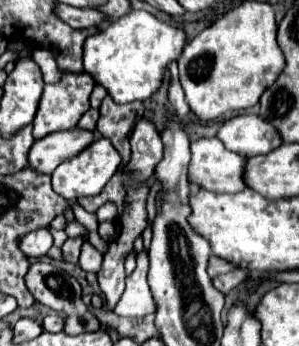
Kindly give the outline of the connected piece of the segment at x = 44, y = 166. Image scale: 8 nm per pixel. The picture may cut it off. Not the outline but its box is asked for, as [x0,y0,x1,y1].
[28,128,96,174]

